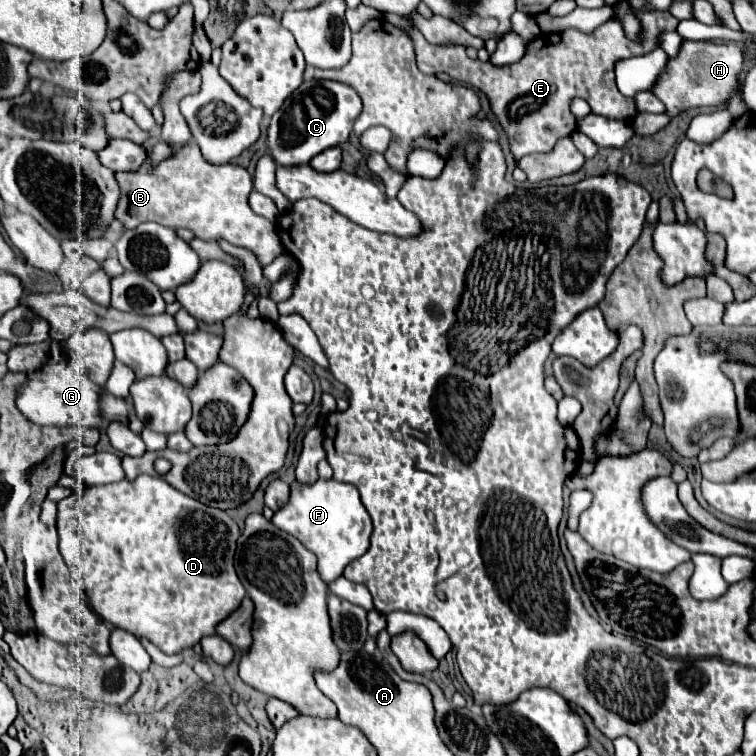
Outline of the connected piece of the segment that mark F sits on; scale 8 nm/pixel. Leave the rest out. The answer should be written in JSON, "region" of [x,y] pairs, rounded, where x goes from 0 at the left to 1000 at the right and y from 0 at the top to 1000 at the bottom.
{"region":[[[389,635],[384,640],[384,661],[373,675],[362,677],[360,693],[392,709],[418,733],[421,759],[429,772],[437,772],[452,762],[455,751],[489,725],[492,688],[476,664],[476,653],[466,640],[450,640],[444,635],[421,635],[415,640]]]}

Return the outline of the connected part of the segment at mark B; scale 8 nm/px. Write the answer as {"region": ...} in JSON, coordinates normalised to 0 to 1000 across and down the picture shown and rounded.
{"region":[[[257,185],[246,188],[243,193],[238,193],[225,209],[201,217],[201,206],[193,209],[193,214],[177,225],[177,228],[156,228],[153,230],[153,241],[159,246],[159,265],[156,272],[151,278],[151,288],[161,296],[164,304],[175,304],[188,294],[209,294],[217,296],[228,304],[235,302],[249,302],[254,304],[262,315],[267,317],[288,317],[296,315],[299,320],[315,325],[315,328],[325,328],[331,331],[341,347],[347,352],[352,352],[372,337],[376,332],[368,312],[365,296],[336,283],[328,272],[328,257],[333,251],[333,233],[325,228],[325,222],[312,220],[312,217],[278,217],[267,209],[267,201],[262,198],[262,190]]]}

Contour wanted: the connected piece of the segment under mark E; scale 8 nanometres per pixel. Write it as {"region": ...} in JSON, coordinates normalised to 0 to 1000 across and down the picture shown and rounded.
{"region":[[[841,16],[849,24],[849,34],[854,34],[854,45],[849,45],[849,56],[833,56],[825,48],[823,32],[810,24],[796,32],[783,45],[765,45],[765,40],[751,40],[751,45],[733,48],[712,48],[698,58],[696,74],[683,85],[653,87],[648,82],[622,79],[608,61],[569,61],[553,37],[537,21],[508,19],[508,24],[532,40],[545,56],[550,66],[553,90],[561,98],[590,95],[598,106],[611,106],[627,116],[643,122],[651,148],[659,153],[664,169],[675,183],[675,198],[680,209],[690,209],[698,204],[722,204],[730,201],[735,188],[746,180],[754,180],[762,172],[762,156],[754,148],[754,135],[759,130],[772,130],[783,138],[786,148],[812,159],[836,159],[844,153],[841,132],[828,130],[815,119],[812,108],[812,82],[820,77],[849,74],[868,66],[876,42],[886,42],[894,34],[894,24],[886,16]]]}

